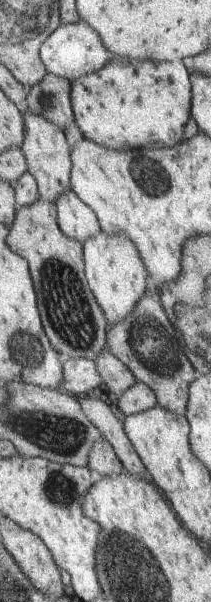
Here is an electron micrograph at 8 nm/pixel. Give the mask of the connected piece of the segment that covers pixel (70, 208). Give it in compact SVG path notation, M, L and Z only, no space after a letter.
M68 189L54 202L57 204L59 225L67 235L84 243L87 238L102 231L98 215L74 189Z

